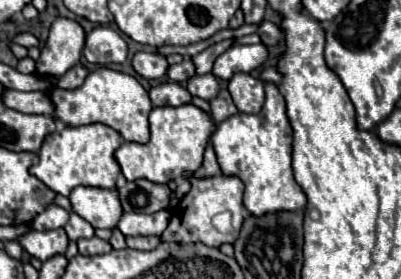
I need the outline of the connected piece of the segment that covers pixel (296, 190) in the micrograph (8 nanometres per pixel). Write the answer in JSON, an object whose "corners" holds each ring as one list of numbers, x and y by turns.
{"corners":[[266,83,266,103,262,111,258,115,238,113,222,121,212,135,212,145,222,173,228,177,238,177,244,183,244,207,250,215,266,215,270,211,302,211,306,207,306,195,292,175,292,127,286,117,284,97,274,83]]}

